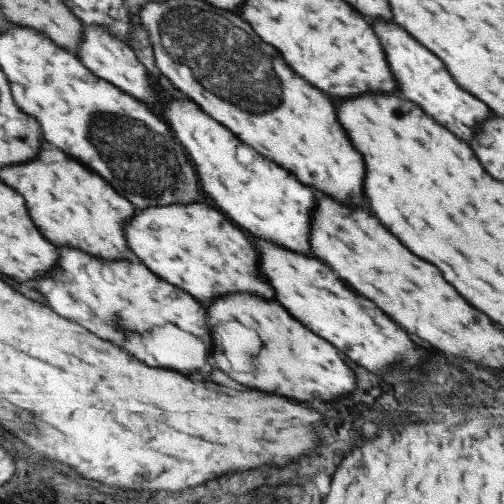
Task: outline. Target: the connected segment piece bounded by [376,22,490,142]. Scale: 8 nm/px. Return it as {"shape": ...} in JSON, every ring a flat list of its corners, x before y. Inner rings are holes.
{"shape":[[376,22,376,36,380,38,380,44,386,52,388,66,396,76,396,82,400,84,400,92,404,98,412,100,418,104,428,116,432,116,436,122,440,122,444,128,448,128,452,134,458,138,470,142,474,138,474,130,490,118,490,110,484,102,462,90,440,58,436,58,430,50,426,50,420,42,416,42,408,32,404,32,396,24,386,24,386,22]]}

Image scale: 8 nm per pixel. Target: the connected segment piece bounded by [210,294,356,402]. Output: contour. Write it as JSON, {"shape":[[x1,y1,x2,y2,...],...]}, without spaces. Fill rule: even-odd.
{"shape":[[236,294,236,296,222,298,210,310,212,310,212,322,218,322,212,326,222,326,222,322,236,322,236,320,248,322,244,326,258,330,258,334,264,340,266,354,262,352,260,354,262,358,258,358,258,360,262,360,258,368,264,376,238,376,232,368,226,370,226,372,234,374,234,378,238,378,242,384,256,386,264,392,280,392,284,396,292,396,292,398,300,398,300,400,320,398,324,402,342,400,344,396,354,392,354,388,356,388,354,372,340,358,338,350,330,342,326,342,324,338,316,336,300,320,296,320,288,312,288,308,282,306,280,302,270,302,270,300,264,300,254,294],[270,350,274,356,270,356],[268,368,272,368,276,376,270,378]]}

